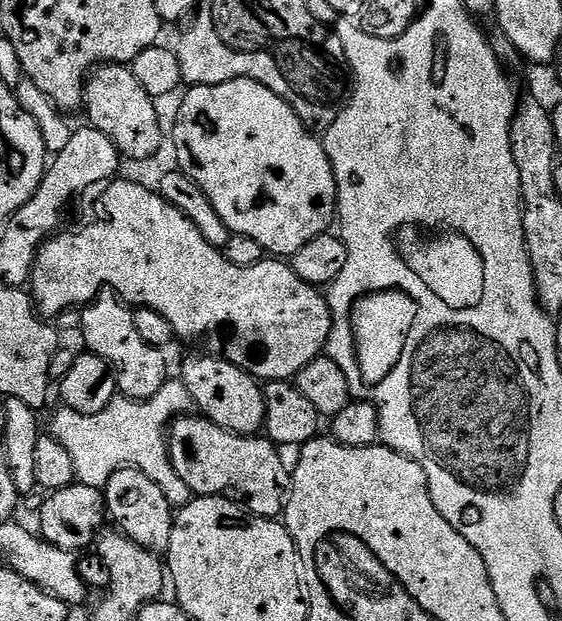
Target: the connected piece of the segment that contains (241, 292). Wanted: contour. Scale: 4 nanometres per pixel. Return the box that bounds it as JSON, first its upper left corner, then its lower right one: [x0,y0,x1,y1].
[32,177,334,381]

